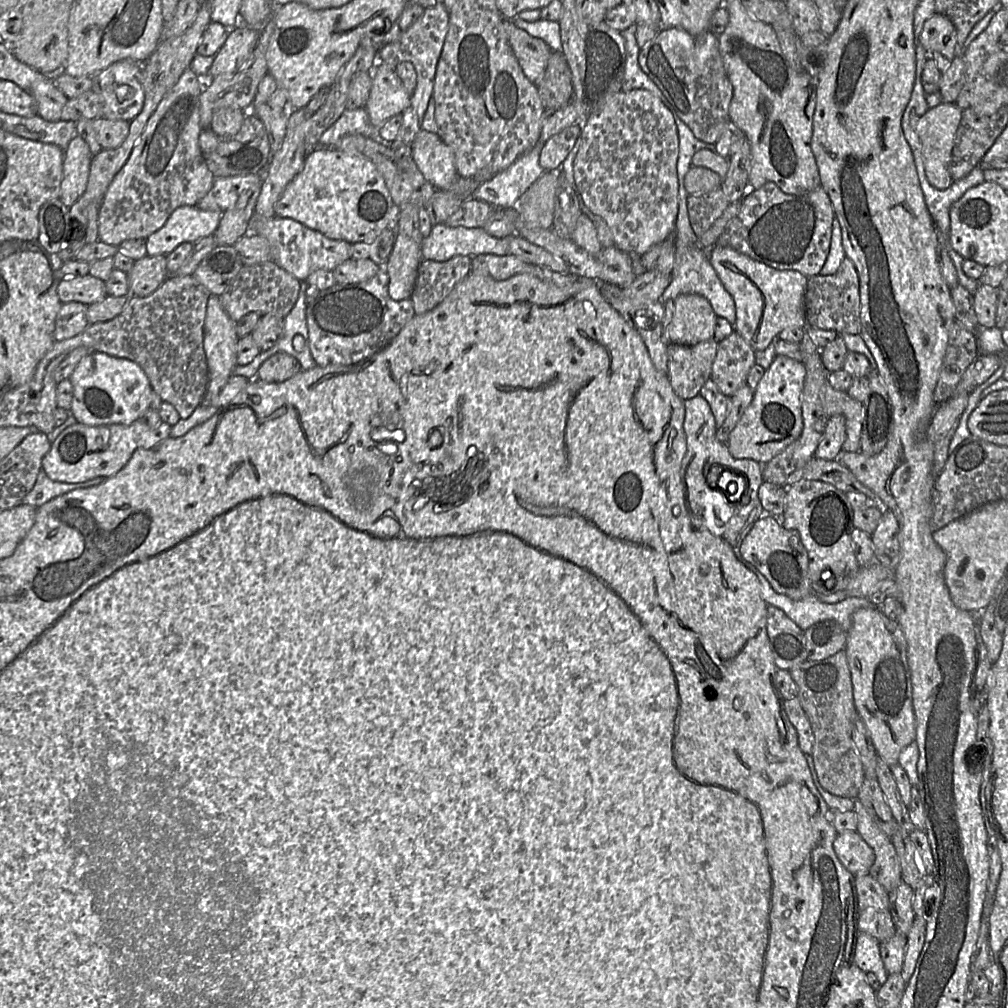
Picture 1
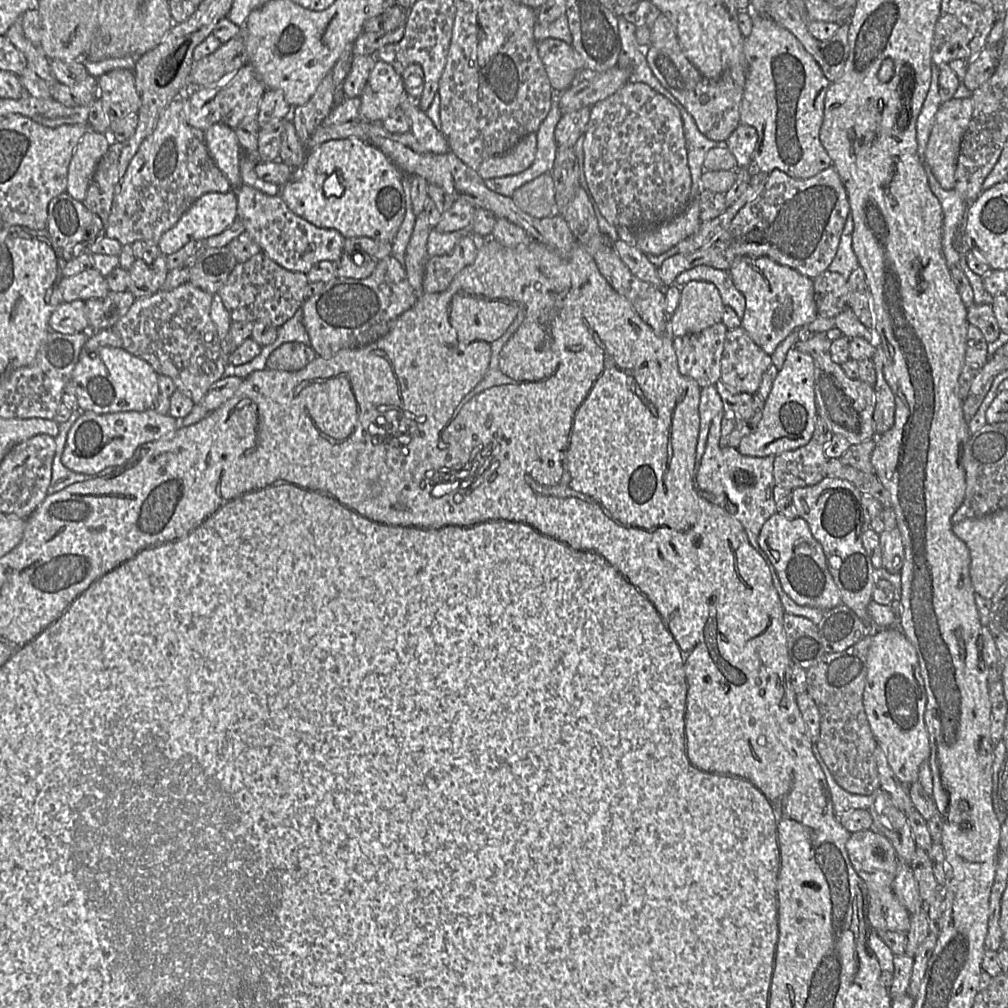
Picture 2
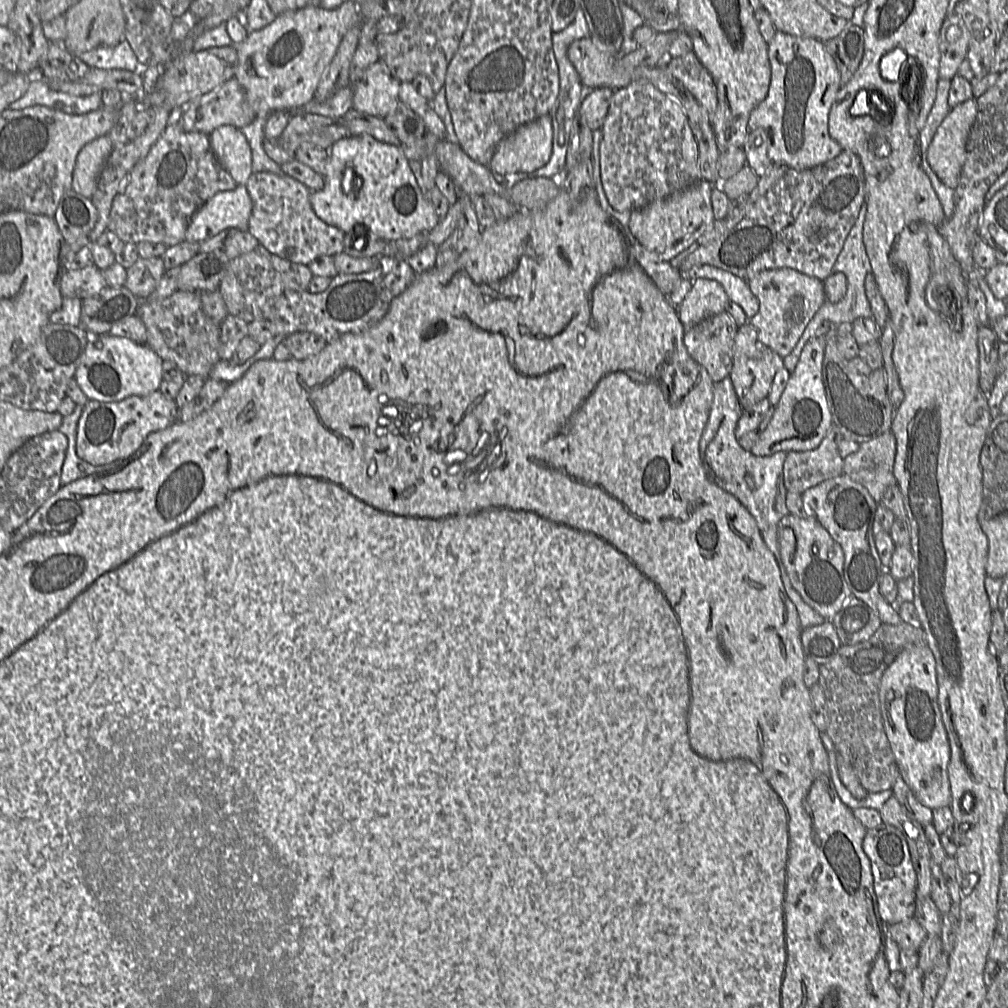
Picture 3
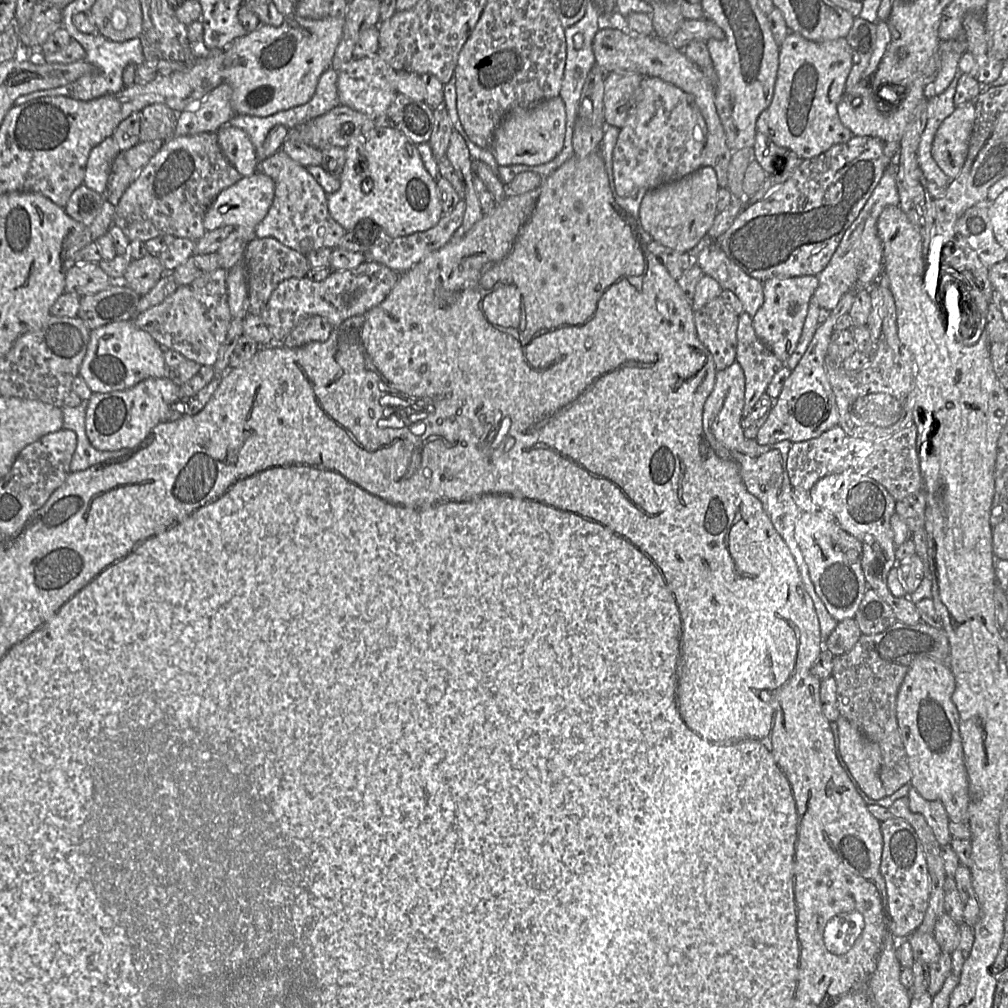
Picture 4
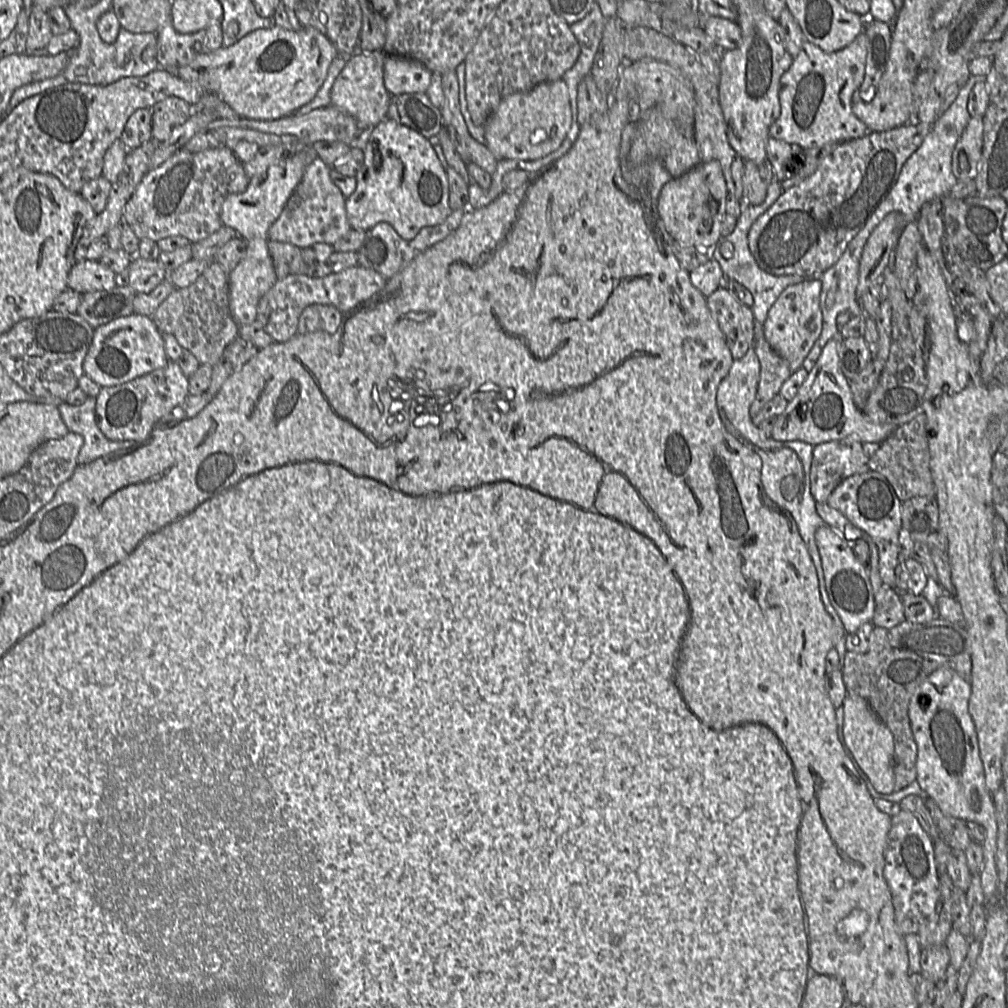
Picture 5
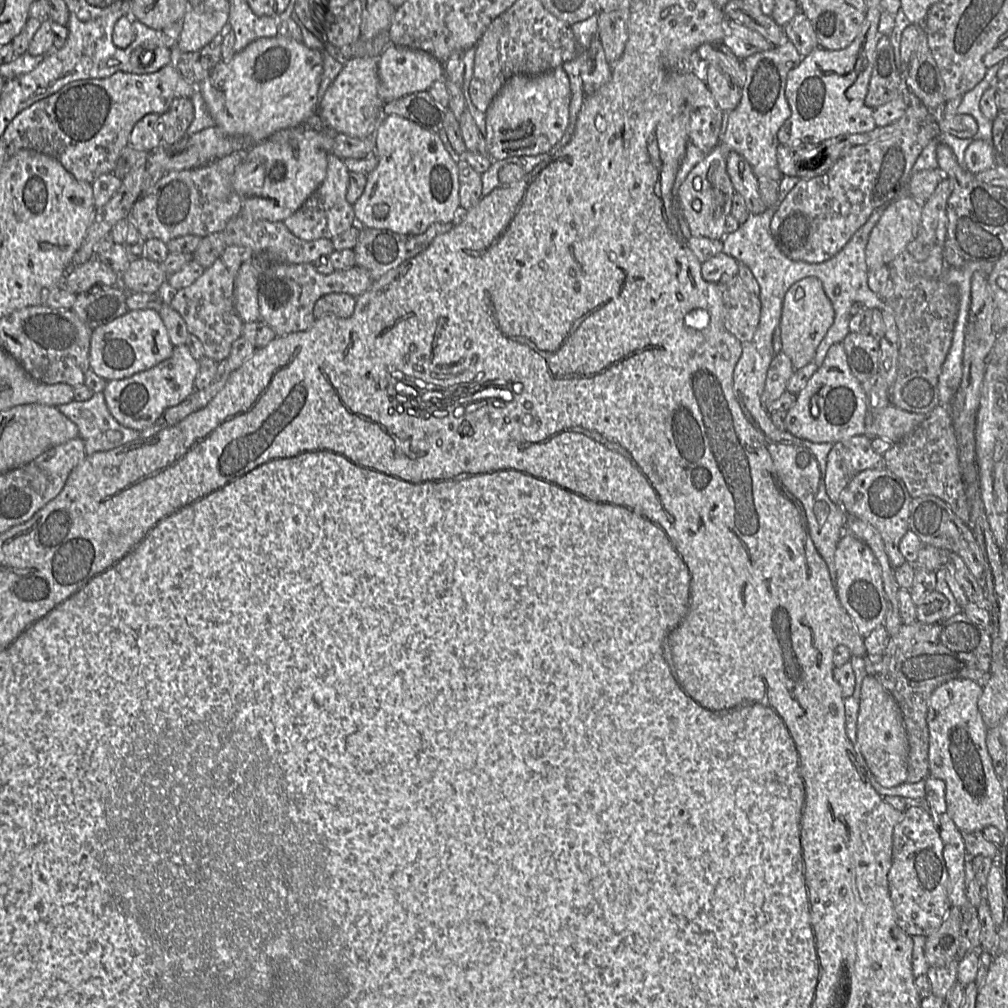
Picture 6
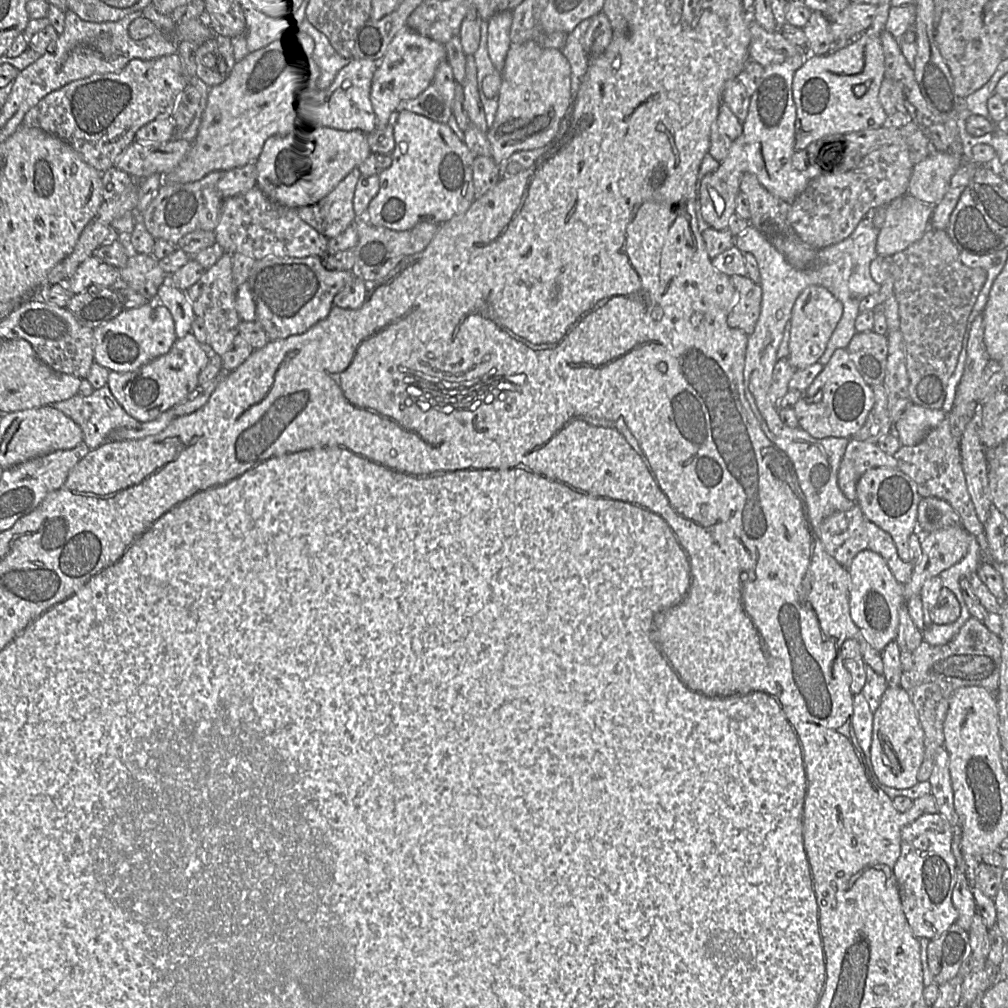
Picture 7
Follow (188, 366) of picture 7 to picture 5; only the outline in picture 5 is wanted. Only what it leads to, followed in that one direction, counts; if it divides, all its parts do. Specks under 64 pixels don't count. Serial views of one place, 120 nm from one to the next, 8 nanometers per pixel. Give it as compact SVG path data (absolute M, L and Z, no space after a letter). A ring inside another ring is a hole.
M175 361L161 369L121 385L102 387L96 398L97 423L102 433L112 441L144 441L154 425L174 407L182 405L189 395L189 378Z

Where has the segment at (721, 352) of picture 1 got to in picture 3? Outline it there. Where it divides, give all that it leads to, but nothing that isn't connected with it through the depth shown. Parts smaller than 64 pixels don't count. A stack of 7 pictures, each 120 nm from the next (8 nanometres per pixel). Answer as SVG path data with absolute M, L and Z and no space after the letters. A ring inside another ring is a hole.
M747 321L738 328L729 378L742 409L751 408L767 398L776 372L783 367L783 358L760 341L755 327Z

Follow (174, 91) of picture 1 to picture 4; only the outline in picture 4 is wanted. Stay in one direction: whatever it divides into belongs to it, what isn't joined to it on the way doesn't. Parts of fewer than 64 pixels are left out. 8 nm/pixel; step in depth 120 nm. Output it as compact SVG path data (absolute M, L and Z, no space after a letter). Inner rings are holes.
M216 132L192 136L172 136L139 171L116 207L113 224L130 240L146 242L172 235L198 241L206 230L204 215L221 191L242 175L223 154Z

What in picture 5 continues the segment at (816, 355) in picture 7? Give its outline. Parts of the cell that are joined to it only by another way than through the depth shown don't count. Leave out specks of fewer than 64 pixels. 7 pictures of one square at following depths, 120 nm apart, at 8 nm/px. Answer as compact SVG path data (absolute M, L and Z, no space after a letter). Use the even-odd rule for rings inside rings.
M819 279L804 281L786 287L768 311L763 324L764 337L772 349L787 363L792 372L802 367L822 331L823 317L820 308L822 283Z

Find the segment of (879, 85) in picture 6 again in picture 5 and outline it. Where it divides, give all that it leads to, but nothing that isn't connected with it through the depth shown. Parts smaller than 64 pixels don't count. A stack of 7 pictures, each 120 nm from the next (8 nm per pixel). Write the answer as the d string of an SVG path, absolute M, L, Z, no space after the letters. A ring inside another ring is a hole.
M865 19L863 32L868 38L864 80L853 93L856 104L872 101L885 72L891 46L891 25L877 20Z

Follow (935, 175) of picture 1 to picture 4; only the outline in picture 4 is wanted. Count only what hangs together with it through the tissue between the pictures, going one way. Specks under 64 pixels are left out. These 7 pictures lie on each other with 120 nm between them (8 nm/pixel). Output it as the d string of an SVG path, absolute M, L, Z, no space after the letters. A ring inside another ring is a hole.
M974 99L958 106L939 127L932 155L943 172L952 180L961 175L969 156L970 141L981 103Z

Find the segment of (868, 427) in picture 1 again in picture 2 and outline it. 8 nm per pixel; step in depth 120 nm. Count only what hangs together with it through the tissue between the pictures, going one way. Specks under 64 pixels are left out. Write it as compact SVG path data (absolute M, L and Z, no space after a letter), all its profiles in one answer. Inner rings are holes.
M876 346L875 348L875 353L871 357L876 371L873 422L876 437L878 437L883 435L893 426L896 406L894 394L884 376L884 351L880 346Z

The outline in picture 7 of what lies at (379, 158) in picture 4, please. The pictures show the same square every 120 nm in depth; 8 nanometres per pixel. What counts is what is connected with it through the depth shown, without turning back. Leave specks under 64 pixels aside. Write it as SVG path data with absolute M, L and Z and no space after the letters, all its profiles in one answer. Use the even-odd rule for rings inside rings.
M407 110L396 113L392 163L378 174L379 191L366 211L369 221L404 231L420 222L442 224L463 214L475 200L472 164L476 156L447 124Z

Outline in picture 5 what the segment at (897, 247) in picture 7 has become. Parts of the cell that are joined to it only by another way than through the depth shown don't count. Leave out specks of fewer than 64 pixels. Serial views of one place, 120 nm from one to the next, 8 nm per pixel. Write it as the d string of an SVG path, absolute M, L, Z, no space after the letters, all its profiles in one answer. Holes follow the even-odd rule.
M893 211L887 214L870 234L860 260L856 289L858 301L874 282L882 279L884 270L893 262L893 255L904 227L903 215Z

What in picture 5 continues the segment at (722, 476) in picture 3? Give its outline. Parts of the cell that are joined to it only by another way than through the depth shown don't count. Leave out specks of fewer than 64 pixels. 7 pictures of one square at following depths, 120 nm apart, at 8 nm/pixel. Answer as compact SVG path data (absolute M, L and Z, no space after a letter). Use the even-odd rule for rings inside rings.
M753 349L740 359L734 360L726 377L717 389L716 403L727 429L754 450L762 460L761 482L767 496L785 509L795 521L800 536L815 566L820 593L825 589L821 557L815 540L817 529L826 525L816 510L816 501L810 491L809 474L814 446L803 441L773 440L753 424L749 410L753 403L760 378L760 363Z

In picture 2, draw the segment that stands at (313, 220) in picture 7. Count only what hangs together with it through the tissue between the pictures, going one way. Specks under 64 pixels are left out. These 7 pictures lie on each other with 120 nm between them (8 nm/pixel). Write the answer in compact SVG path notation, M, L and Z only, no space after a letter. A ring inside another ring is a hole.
M240 185L236 189L237 217L245 231L272 261L293 272L307 273L322 260L334 262L343 252L344 237L335 229L318 228L297 216L286 206L279 194L269 196L260 190Z

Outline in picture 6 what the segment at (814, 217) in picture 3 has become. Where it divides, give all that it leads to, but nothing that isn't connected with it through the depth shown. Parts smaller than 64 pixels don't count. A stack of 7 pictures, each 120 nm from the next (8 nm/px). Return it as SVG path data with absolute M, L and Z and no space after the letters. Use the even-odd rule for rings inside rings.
M969 114L926 123L916 135L891 137L848 150L824 174L800 180L781 200L772 216L770 233L780 251L789 259L822 263L835 256L872 213L906 190L913 166L924 147L941 133L961 139L978 131L977 120Z

